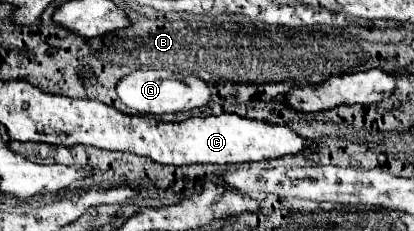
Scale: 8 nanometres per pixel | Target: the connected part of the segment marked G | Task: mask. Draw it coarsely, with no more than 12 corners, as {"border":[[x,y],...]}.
{"border":[[138,70],[116,92],[138,114],[192,110],[210,86],[172,70]]}

